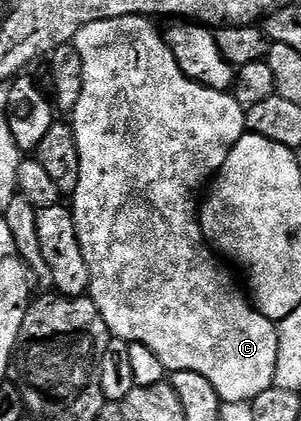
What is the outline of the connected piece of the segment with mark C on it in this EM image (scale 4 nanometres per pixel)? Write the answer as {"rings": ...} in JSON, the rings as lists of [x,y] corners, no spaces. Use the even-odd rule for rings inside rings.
{"rings":[[[147,16],[90,22],[90,26],[82,26],[78,30],[74,41],[78,54],[82,54],[82,98],[80,107],[70,113],[70,123],[78,142],[80,159],[80,181],[76,193],[70,198],[70,207],[78,230],[78,242],[82,246],[88,267],[88,292],[90,299],[98,306],[109,333],[115,339],[127,340],[129,344],[150,346],[150,350],[158,354],[162,366],[169,373],[195,370],[196,373],[204,375],[214,386],[214,390],[218,390],[224,402],[251,402],[258,398],[258,394],[262,394],[262,390],[274,385],[274,370],[278,366],[278,324],[277,321],[262,315],[250,303],[249,297],[236,289],[236,284],[228,277],[227,270],[219,264],[221,261],[217,253],[205,240],[200,225],[202,193],[226,162],[230,150],[234,150],[234,146],[246,134],[246,110],[238,103],[235,95],[203,88],[198,82],[186,78],[168,48],[168,41],[162,35],[161,29],[159,32],[152,24],[155,23]]]}

